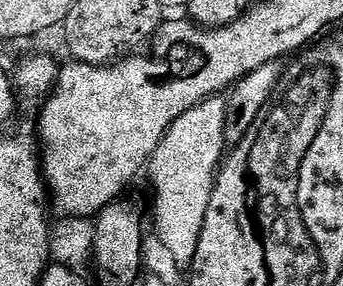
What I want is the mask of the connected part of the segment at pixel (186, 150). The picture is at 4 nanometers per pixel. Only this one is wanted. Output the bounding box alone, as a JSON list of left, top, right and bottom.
[148,98,228,265]

